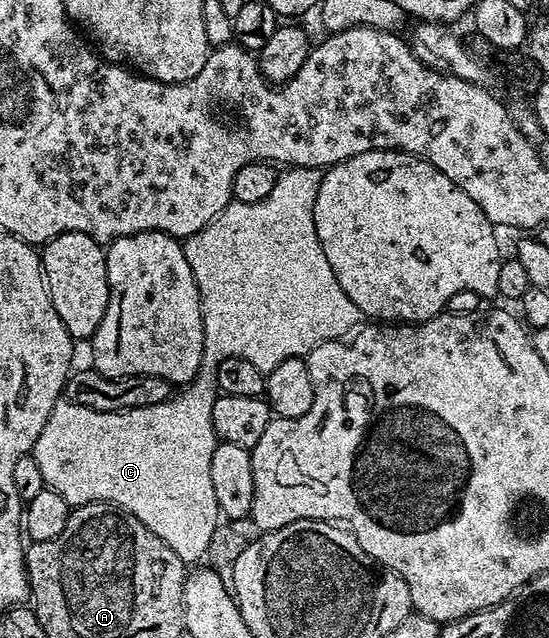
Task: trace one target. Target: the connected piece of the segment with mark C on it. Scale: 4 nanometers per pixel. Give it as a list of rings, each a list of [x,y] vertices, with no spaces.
[[[289,167],[278,176],[275,187],[271,187],[271,195],[267,199],[259,199],[259,203],[243,203],[242,201],[231,200],[223,211],[207,227],[203,227],[195,235],[184,238],[183,255],[187,255],[187,264],[191,266],[191,275],[195,275],[199,295],[201,296],[201,314],[203,315],[203,359],[201,369],[197,373],[197,378],[189,382],[180,390],[181,393],[163,403],[155,403],[147,407],[135,407],[134,409],[124,409],[118,413],[108,413],[107,411],[91,411],[91,407],[83,407],[79,403],[68,399],[62,399],[55,403],[47,423],[43,423],[43,431],[39,431],[39,439],[34,443],[31,456],[35,463],[39,463],[39,471],[43,475],[46,486],[54,489],[59,495],[63,495],[65,502],[70,507],[78,505],[90,505],[93,501],[107,501],[110,505],[116,505],[118,509],[126,509],[135,519],[139,519],[179,559],[186,563],[204,558],[209,551],[211,537],[219,524],[219,510],[215,499],[215,487],[211,487],[211,455],[215,455],[219,444],[219,438],[215,427],[211,423],[211,407],[215,407],[215,399],[219,395],[217,387],[217,368],[223,359],[238,357],[247,359],[251,363],[260,365],[266,370],[279,367],[283,359],[295,359],[296,357],[308,357],[309,352],[319,343],[324,341],[335,341],[352,334],[358,328],[363,315],[351,299],[347,299],[347,291],[339,287],[339,279],[335,279],[335,271],[331,271],[331,263],[327,263],[327,255],[323,255],[323,243],[319,243],[319,235],[315,235],[315,195],[319,195],[319,183],[323,173],[320,169],[298,169]]]

